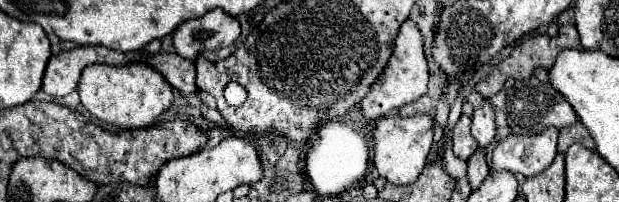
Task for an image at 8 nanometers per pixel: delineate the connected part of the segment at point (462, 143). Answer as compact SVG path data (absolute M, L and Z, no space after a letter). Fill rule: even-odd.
M461 115L461 119L457 121L457 125L453 129L453 153L459 159L469 159L477 149L477 143L473 141L469 125L471 125L471 117Z

